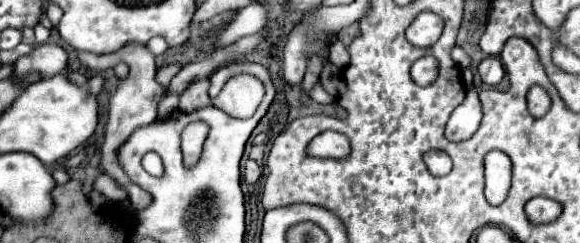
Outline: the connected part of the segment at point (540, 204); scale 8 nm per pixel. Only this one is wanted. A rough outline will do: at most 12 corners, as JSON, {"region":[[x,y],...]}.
{"region":[[547,197],[527,201],[531,223],[551,223],[561,215],[561,205]]}

